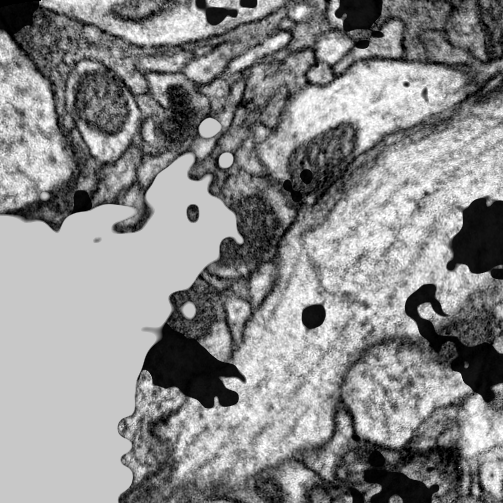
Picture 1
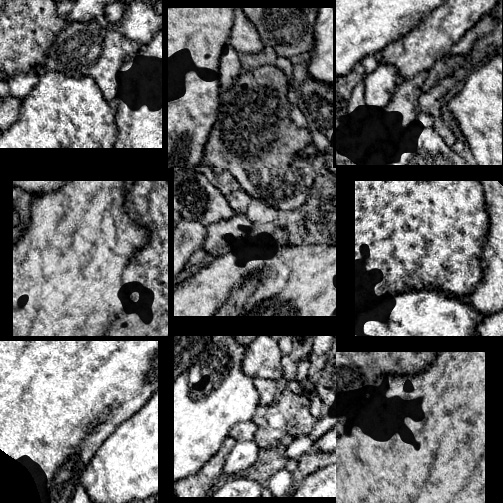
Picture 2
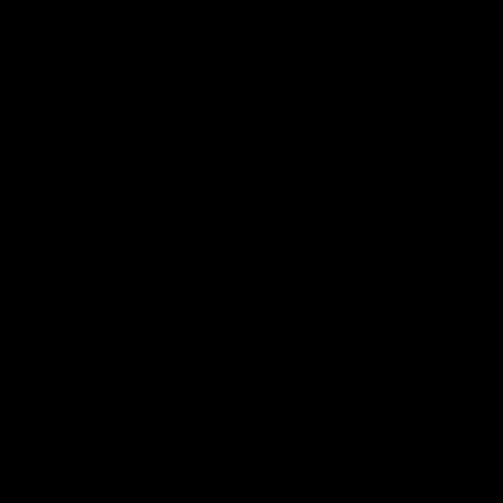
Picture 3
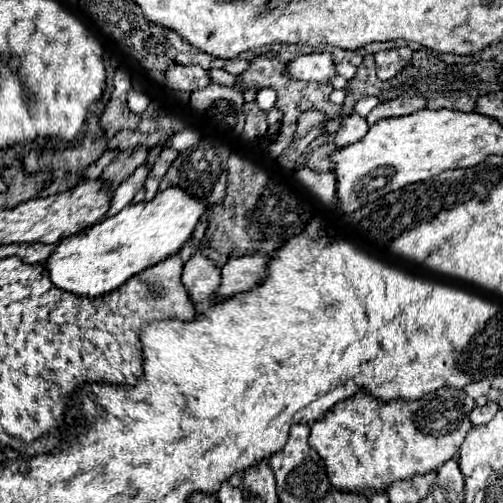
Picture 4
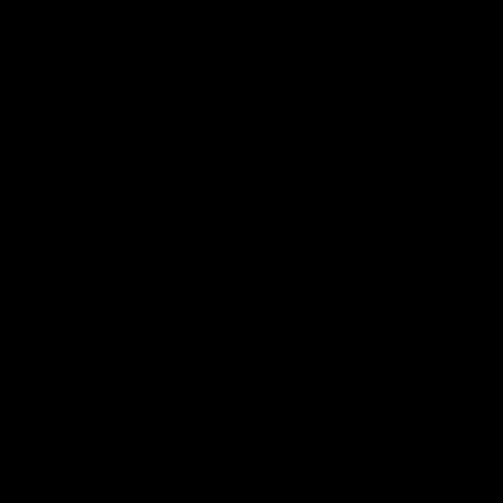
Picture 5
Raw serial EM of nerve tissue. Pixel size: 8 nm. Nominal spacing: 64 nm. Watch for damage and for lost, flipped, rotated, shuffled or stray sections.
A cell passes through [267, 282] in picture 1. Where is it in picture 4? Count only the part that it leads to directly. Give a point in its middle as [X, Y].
[245, 270]

